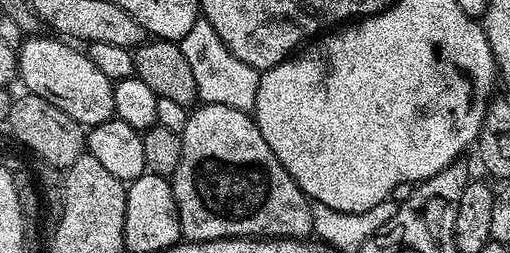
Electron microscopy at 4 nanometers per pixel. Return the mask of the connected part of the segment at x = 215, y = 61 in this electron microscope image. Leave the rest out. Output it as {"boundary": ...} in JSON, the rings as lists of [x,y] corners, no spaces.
{"boundary":[[[198,19],[179,42],[183,55],[191,65],[198,88],[198,98],[206,105],[226,105],[236,109],[252,110],[255,91],[259,91],[261,73],[252,69],[243,59],[231,55],[229,48],[219,39],[215,27],[204,19]]]}

